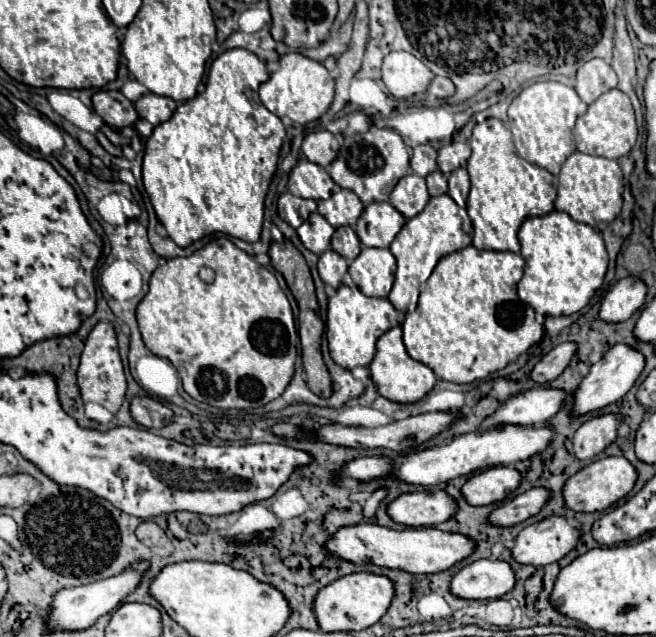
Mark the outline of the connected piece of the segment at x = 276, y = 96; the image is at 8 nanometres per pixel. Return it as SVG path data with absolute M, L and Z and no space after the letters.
M290 52L280 58L280 68L270 74L270 78L260 86L258 94L262 104L278 118L288 116L298 124L308 124L318 120L330 108L334 100L334 78L322 62L316 62L298 52Z

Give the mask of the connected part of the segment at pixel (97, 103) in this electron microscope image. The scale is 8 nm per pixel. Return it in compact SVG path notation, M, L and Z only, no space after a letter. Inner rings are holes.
M98 90L92 96L92 106L96 114L114 128L132 126L138 120L134 104L120 90Z

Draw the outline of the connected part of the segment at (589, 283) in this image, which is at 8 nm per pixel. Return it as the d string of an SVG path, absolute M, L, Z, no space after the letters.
M552 210L546 216L528 218L518 230L522 258L526 260L524 276L518 282L518 296L530 304L536 314L562 316L582 310L594 292L602 286L608 254L602 236L588 224L572 220L566 212Z

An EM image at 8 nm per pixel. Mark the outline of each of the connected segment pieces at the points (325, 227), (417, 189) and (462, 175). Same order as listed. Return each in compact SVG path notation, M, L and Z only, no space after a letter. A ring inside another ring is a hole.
M312 212L308 216L308 220L296 230L304 248L308 248L314 254L322 254L328 246L330 246L330 238L334 234L334 228L326 222L324 216L320 216L318 212Z
M408 174L404 176L390 194L390 204L404 216L412 218L424 210L430 196L426 190L426 182L422 176Z
M458 168L448 176L448 194L452 196L452 200L460 206L466 208L466 198L470 192L470 178L466 168Z

